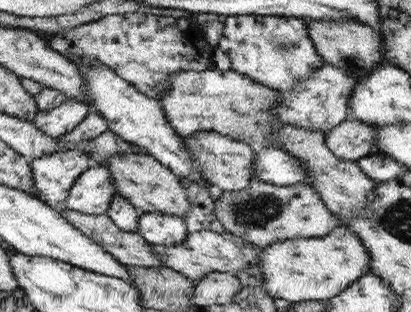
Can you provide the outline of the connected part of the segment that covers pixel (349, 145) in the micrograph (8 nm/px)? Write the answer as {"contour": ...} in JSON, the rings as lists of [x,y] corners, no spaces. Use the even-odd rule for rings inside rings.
{"contour":[[[348,117],[325,134],[325,143],[344,161],[358,161],[376,152],[378,132],[372,125]]]}

